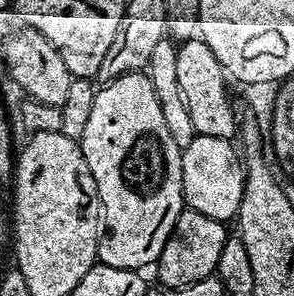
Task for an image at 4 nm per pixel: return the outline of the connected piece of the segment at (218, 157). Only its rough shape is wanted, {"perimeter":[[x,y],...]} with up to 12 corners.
{"perimeter":[[199,134],[182,151],[182,201],[237,219],[244,162],[231,139]]}

